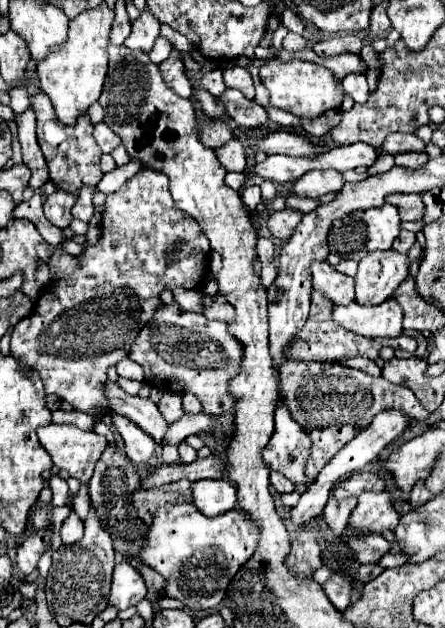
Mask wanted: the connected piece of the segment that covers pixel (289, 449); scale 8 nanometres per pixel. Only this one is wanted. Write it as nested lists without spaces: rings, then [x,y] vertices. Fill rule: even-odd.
[[[279,389],[275,407],[275,433],[263,451],[263,459],[273,471],[283,473],[295,485],[309,485],[311,479],[307,477],[307,473],[303,473],[309,455],[311,437],[297,421],[293,421]]]

